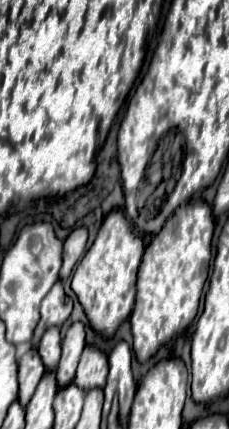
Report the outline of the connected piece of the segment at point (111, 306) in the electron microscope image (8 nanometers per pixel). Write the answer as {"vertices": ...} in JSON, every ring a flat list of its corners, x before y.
{"vertices":[[115,210,103,220,93,246,87,250,87,254,73,272,71,288,77,294,81,306,85,308,91,328,105,338,113,338,117,328,131,316,135,304,137,270,143,258,143,250,145,246,141,238,137,238,137,234,133,232,127,216]]}

